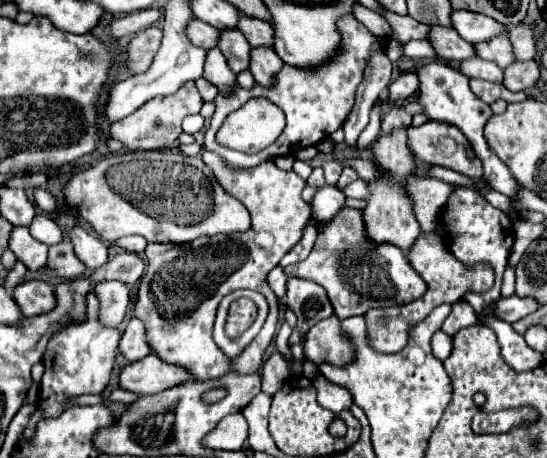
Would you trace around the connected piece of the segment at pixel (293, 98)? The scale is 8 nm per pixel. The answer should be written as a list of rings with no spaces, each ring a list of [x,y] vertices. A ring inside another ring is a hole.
[[[341,17],[339,19],[339,29],[341,29],[341,53],[329,61],[327,65],[323,65],[317,71],[301,71],[297,67],[291,65],[283,65],[281,73],[277,75],[277,83],[273,89],[263,89],[261,85],[255,85],[253,89],[235,89],[233,97],[215,97],[215,115],[211,119],[211,125],[205,133],[205,149],[209,151],[217,151],[215,145],[215,133],[221,127],[221,123],[227,119],[227,115],[231,111],[237,111],[241,105],[245,105],[249,99],[253,97],[263,97],[263,99],[271,99],[277,107],[281,107],[281,111],[287,117],[287,127],[283,129],[281,137],[269,147],[265,149],[265,153],[261,153],[261,157],[245,157],[245,161],[237,161],[237,159],[229,159],[223,157],[227,163],[235,165],[235,167],[253,167],[259,165],[263,161],[267,161],[269,157],[281,157],[281,155],[295,155],[297,149],[305,149],[311,145],[321,143],[325,137],[329,137],[333,131],[337,131],[343,121],[347,119],[353,103],[355,103],[355,91],[357,85],[363,79],[363,71],[367,67],[369,55],[379,49],[381,45],[385,45],[383,37],[375,37],[363,23],[359,23],[355,17]]]

